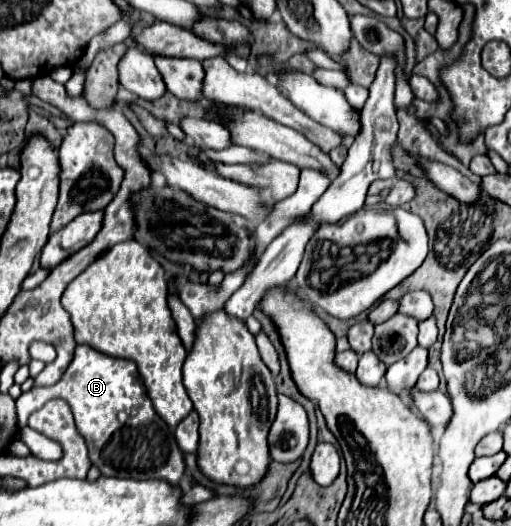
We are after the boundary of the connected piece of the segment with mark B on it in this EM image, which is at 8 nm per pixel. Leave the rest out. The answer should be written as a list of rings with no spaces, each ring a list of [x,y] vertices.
[[[77,345],[75,357],[65,369],[63,377],[49,387],[31,387],[27,393],[23,393],[17,399],[17,417],[19,427],[27,425],[29,413],[39,409],[47,399],[65,399],[71,405],[71,411],[75,415],[77,431],[83,435],[87,447],[89,447],[89,459],[91,463],[101,471],[101,475],[113,475],[113,477],[163,477],[165,481],[171,481],[173,485],[179,483],[185,471],[183,455],[177,447],[175,435],[167,427],[163,419],[157,417],[151,399],[143,387],[141,375],[137,373],[137,367],[133,361],[127,359],[113,359],[89,345]]]

